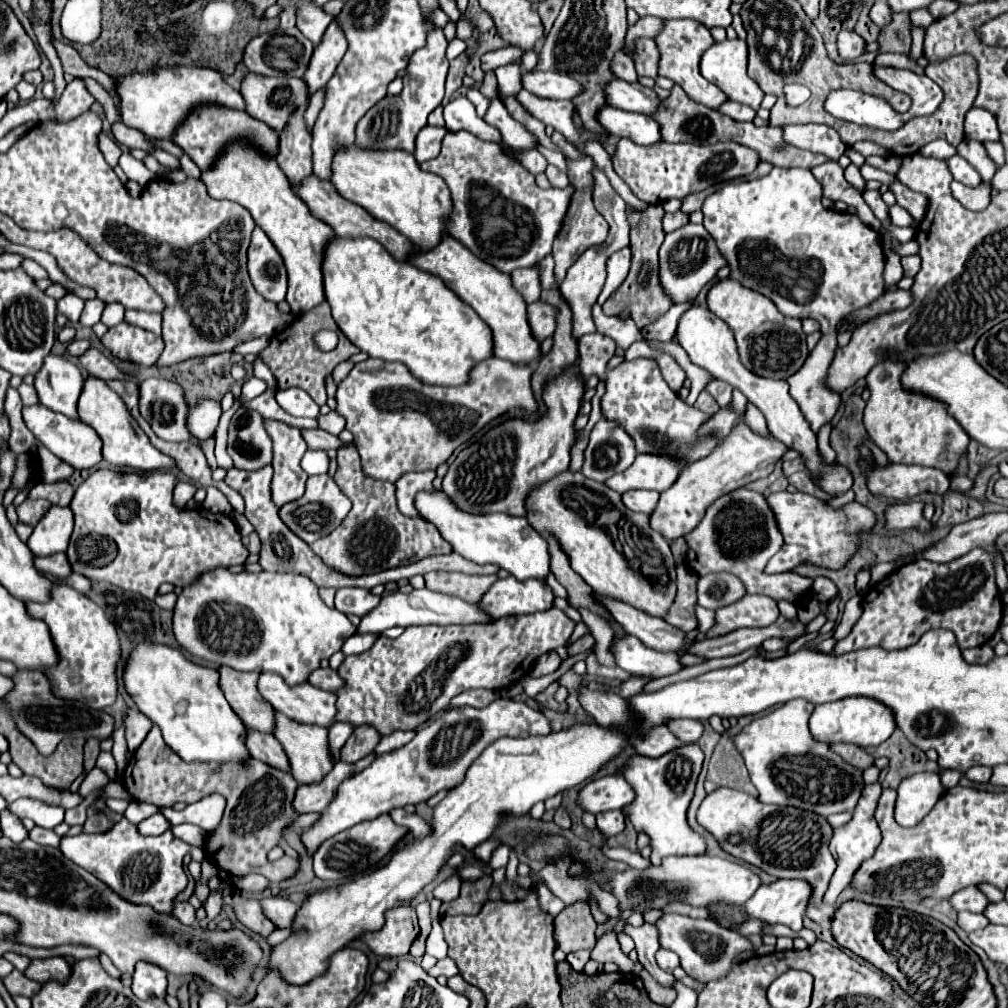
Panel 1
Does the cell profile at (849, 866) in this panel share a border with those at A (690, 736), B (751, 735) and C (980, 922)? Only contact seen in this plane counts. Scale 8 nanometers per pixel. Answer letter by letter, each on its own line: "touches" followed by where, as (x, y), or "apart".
A: apart
B: touches (859, 797)
C: apart

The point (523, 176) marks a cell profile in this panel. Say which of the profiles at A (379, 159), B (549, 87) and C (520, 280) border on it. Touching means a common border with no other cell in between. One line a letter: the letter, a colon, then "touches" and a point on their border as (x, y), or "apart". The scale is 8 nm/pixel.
A: touches (447, 188)
B: apart
C: touches (522, 267)

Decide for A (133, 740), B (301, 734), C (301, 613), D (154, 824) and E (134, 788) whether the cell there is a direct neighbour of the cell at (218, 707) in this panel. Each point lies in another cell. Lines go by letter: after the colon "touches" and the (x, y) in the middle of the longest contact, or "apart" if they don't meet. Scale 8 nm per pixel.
A: touches (145, 715)
B: apart
C: touches (208, 664)
D: apart
E: touches (191, 761)

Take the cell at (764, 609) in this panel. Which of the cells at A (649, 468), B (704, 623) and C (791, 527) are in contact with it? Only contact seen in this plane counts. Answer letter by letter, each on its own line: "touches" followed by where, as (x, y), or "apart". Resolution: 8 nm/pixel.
A: apart
B: touches (713, 623)
C: apart

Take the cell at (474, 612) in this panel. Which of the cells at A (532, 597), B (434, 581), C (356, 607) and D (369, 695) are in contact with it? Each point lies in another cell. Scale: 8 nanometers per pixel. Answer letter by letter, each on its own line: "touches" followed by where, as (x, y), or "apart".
A: touches (486, 612)
B: touches (451, 594)
C: touches (371, 609)
D: touches (449, 624)

